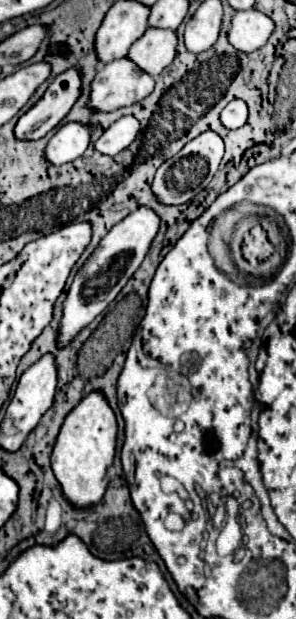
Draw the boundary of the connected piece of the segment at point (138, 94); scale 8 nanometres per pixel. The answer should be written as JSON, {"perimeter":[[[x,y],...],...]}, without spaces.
{"perimeter":[[[116,59],[98,69],[92,81],[90,105],[100,111],[134,105],[154,91],[154,83],[154,77],[142,71],[132,59]]]}

